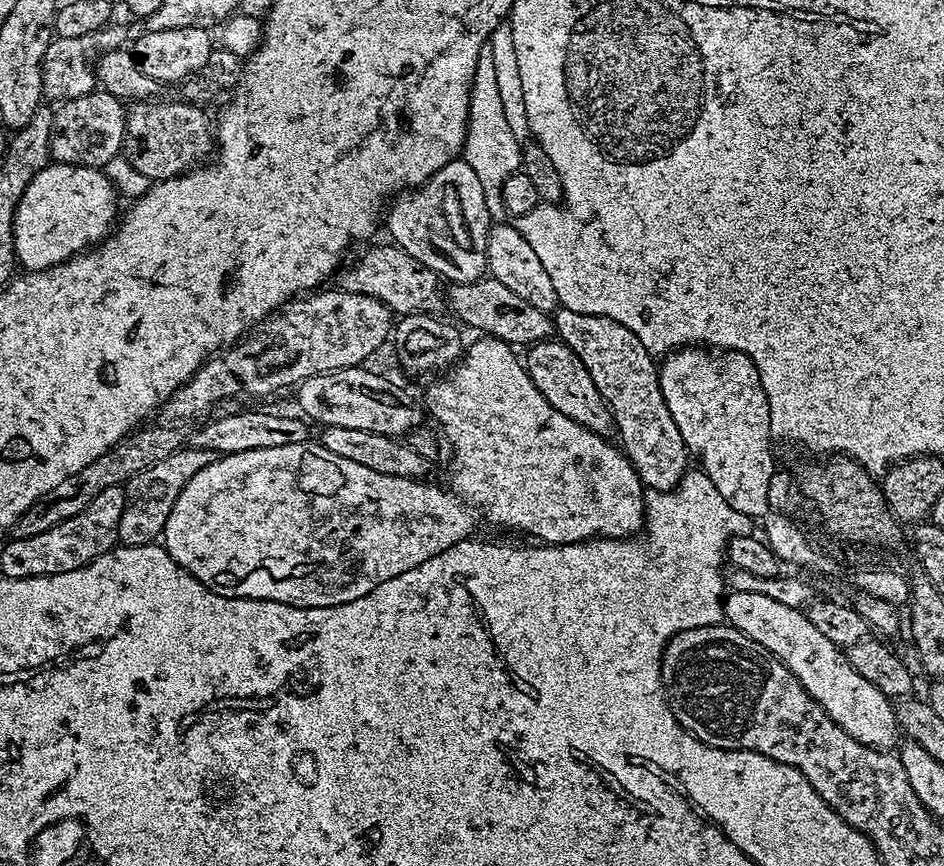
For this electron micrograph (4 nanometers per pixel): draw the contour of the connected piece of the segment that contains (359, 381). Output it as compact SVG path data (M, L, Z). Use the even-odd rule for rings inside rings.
M368 366L314 374L301 380L295 392L299 411L309 421L321 420L324 426L354 426L354 430L404 438L426 420L425 409L417 397L416 401L402 385L371 372Z

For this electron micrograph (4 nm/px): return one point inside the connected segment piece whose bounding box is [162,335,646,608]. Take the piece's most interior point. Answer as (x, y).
(297, 524)

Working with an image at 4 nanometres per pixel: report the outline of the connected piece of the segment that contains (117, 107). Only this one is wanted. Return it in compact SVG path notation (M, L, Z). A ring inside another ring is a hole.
M97 90L90 94L82 94L73 100L63 101L55 109L52 118L52 150L50 153L53 161L100 168L110 158L121 155L125 144L126 108L121 97L114 93Z

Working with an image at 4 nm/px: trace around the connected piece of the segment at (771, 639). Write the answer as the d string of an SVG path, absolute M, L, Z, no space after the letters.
M732 590L726 596L726 620L733 628L742 630L750 638L754 638L756 642L776 653L776 656L799 677L802 686L852 736L873 746L892 746L892 743L894 743L893 745L897 743L898 719L893 701L878 686L874 686L874 682L864 678L855 666L849 662L847 655L842 651L841 645L835 644L830 638L826 638L826 634L822 634L822 630L818 630L818 626L814 626L814 622L810 622L801 609L786 606L766 594Z

